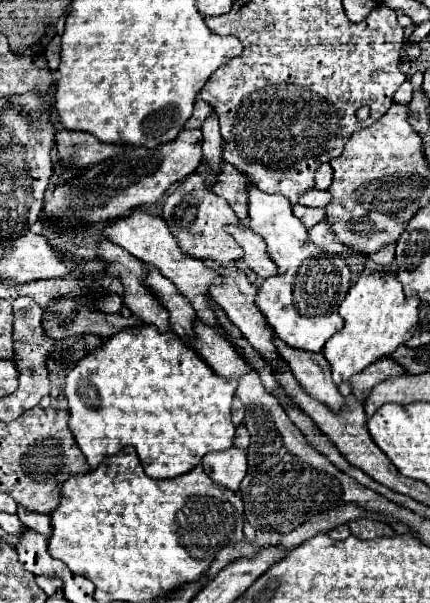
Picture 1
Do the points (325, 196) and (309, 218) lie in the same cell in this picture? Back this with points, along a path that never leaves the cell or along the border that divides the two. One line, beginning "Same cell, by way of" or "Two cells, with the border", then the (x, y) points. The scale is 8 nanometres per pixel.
Two cells, with the border (299, 203), (305, 207), (325, 208)

